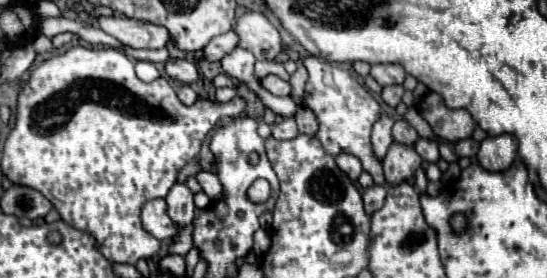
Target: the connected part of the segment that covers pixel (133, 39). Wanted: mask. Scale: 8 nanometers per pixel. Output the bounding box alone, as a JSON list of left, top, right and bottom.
[98,17,172,49]

